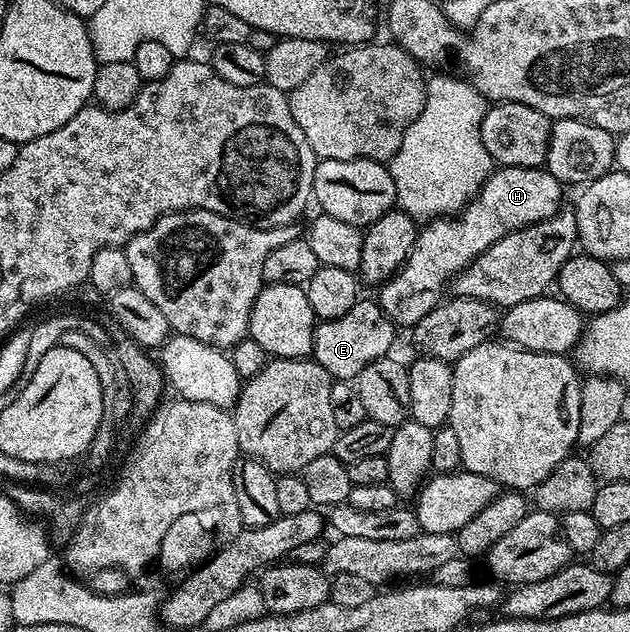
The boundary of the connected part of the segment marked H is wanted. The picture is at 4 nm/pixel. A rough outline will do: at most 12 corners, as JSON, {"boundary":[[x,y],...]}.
{"boundary":[[544,168],[494,169],[464,213],[430,221],[380,287],[412,328],[495,240],[555,216]]}

